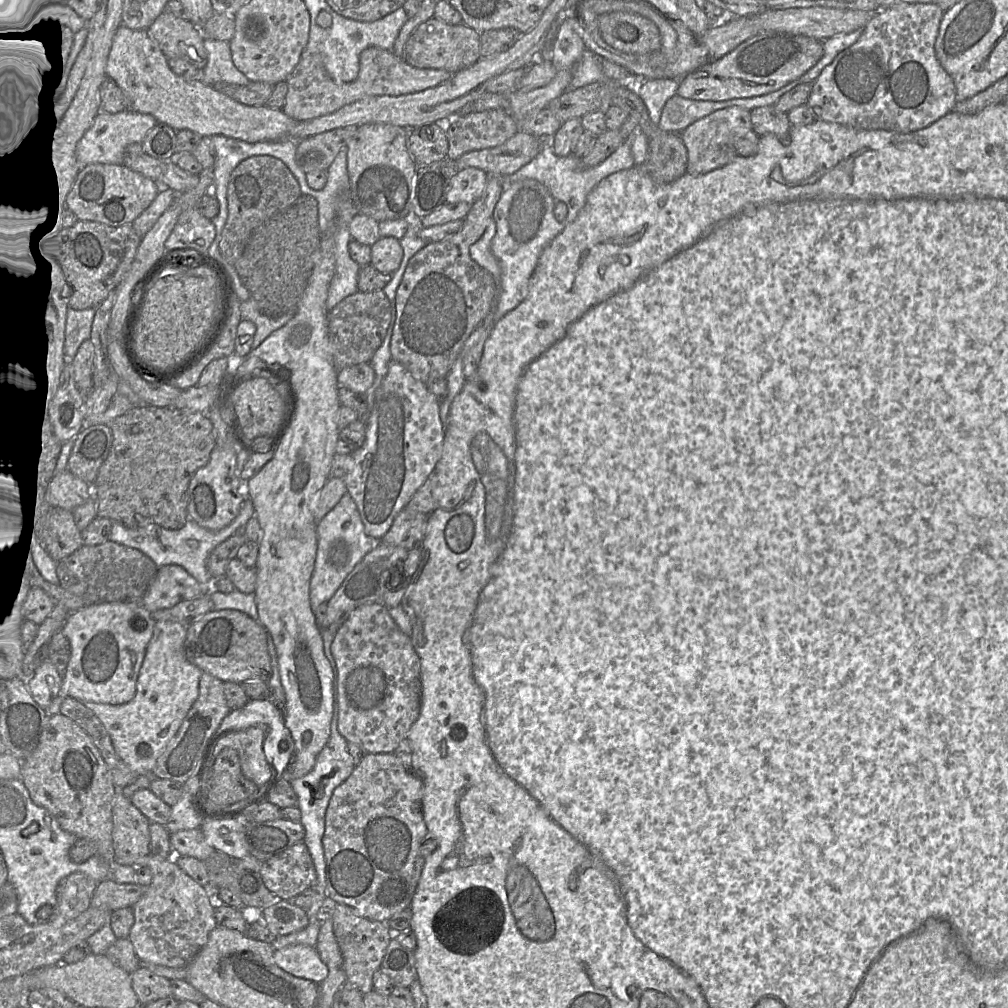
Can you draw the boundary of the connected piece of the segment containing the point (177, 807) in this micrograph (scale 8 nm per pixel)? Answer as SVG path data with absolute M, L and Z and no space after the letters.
M196 775L183 783L183 793L177 803L171 806L171 816L165 825L169 833L199 829L201 826L202 818L193 807L193 796L197 787L198 778Z

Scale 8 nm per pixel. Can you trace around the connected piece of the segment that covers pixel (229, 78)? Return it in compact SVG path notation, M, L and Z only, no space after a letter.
M204 40L208 54L206 66L201 70L201 80L207 85L228 83L247 86L251 81L240 72L232 59L229 42L222 40Z

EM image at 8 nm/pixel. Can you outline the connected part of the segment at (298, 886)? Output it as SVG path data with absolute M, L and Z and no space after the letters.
M296 843L261 864L266 887L277 897L291 900L311 888L316 880L313 859L303 843Z

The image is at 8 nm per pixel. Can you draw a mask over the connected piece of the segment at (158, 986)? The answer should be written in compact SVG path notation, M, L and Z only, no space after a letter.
M139 966L131 974L131 984L142 1005L172 995L170 980L144 966Z

